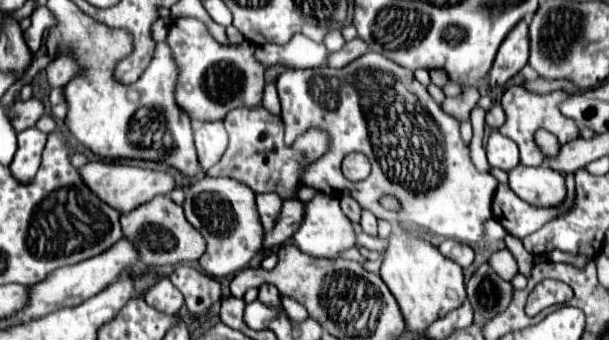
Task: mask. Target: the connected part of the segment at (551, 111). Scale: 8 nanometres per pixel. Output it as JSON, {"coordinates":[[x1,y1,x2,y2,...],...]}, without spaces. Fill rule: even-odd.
{"coordinates":[[511,86,507,88,507,92,503,94,501,98,501,104,505,108,505,114,507,114,507,122,499,128,499,132,507,138,511,138,517,146,519,146,519,152,521,152,521,164,525,166,539,166,543,162,543,156,541,152,537,150,535,142,533,142,533,134,537,128,545,128,549,132,553,132,561,144,569,142,569,140,575,140,579,138,579,130,575,126,575,122,567,116,563,116,559,112,559,104,565,100,567,92,563,90,557,90,557,92,549,92,549,94,535,94,535,92,529,92,527,88,523,86]]}

